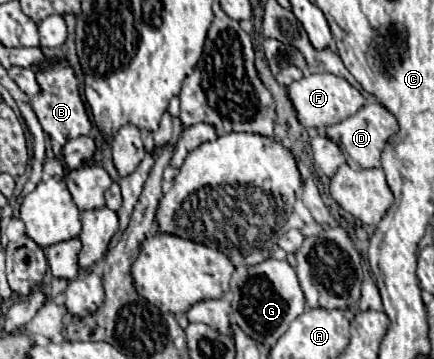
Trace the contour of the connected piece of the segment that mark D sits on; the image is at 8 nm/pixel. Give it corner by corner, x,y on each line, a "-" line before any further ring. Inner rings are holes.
375,98
367,100
367,104
347,120
333,124
331,128
325,130
327,136
331,136
337,143
345,156
347,164
353,169
379,168
381,166
381,150
385,142
397,132
397,122
391,116
389,110
385,110

